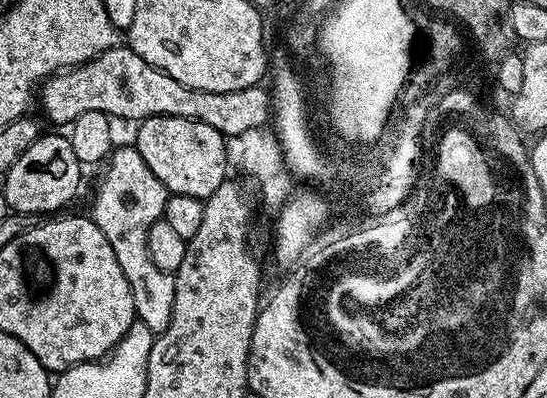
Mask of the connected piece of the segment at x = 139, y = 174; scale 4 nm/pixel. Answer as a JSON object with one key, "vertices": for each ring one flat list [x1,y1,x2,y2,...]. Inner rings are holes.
{"vertices":[[132,144,114,148,107,158,104,166,105,174,97,185,97,194,93,197,93,210,91,216,94,223,103,231,107,243,111,243,111,251,115,251,115,259,119,259,119,267,123,275,127,275,127,287,131,287,131,299,135,303,136,320,141,321,156,335,169,330,169,316,175,303,175,279,173,274,163,272,151,259,147,251,147,235,156,221,165,216,165,204,171,195,159,179,155,179,155,171,143,163,143,155]]}

